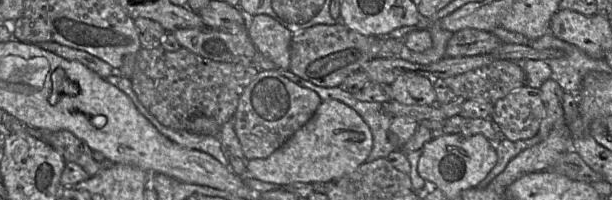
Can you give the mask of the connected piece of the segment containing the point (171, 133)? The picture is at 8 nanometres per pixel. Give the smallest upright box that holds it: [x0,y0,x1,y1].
[161,125,235,173]

